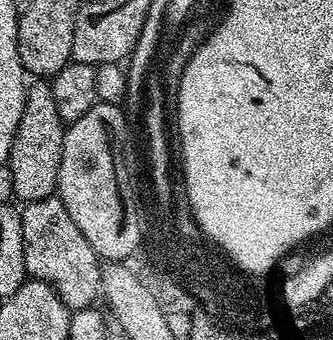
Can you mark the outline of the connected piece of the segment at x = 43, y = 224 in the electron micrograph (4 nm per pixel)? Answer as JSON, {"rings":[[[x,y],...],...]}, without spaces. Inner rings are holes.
{"rings":[[[58,197],[42,199],[26,204],[23,217],[23,244],[25,245],[25,269],[32,279],[46,283],[48,279],[67,279],[71,271],[95,271],[101,265],[93,245],[85,241],[81,229],[77,229],[69,209]]]}

